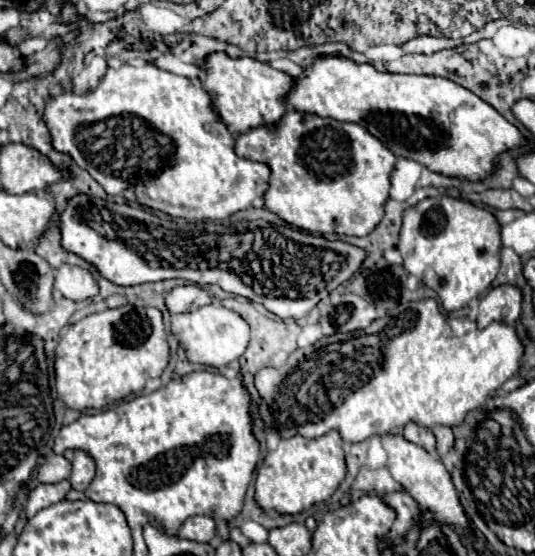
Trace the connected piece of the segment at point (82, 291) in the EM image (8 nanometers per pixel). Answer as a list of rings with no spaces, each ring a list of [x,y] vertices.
[[[62,265],[56,273],[54,289],[58,289],[66,299],[86,301],[98,295],[98,285],[92,275],[76,265]]]

